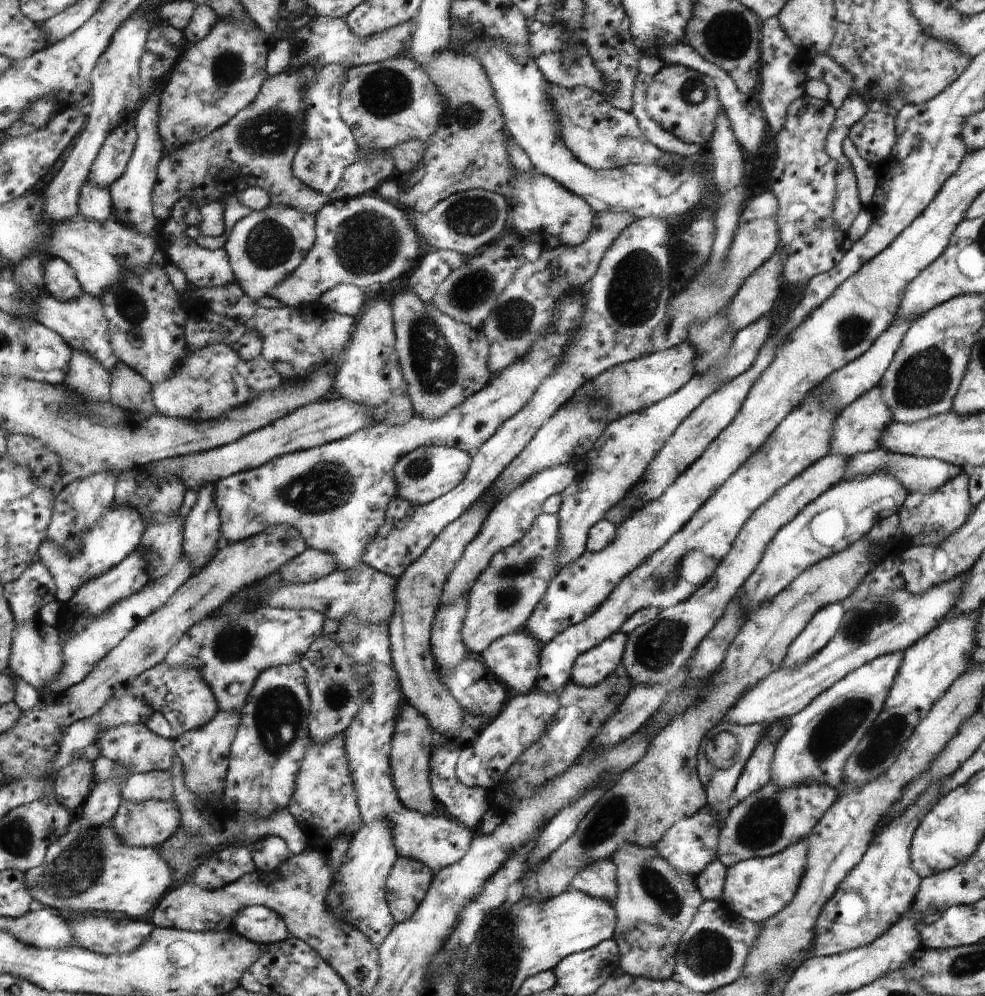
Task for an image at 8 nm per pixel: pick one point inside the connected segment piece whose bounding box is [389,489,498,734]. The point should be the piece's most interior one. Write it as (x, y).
(419, 594)

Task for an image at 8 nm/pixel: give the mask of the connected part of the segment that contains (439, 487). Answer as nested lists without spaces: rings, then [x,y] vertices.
[[[443,445],[416,448],[411,455],[403,456],[394,469],[398,496],[414,505],[426,505],[441,495],[459,487],[471,469],[472,456],[462,449]]]

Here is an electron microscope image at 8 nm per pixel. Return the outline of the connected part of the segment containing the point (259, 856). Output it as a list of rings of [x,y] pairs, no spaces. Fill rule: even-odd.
[[[277,836],[252,840],[248,844],[255,866],[262,872],[272,872],[292,856],[287,844]]]

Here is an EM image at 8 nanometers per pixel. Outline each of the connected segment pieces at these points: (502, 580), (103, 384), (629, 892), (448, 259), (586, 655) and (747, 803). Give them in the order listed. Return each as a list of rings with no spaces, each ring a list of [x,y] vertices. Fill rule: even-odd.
[[[542,513],[535,520],[532,528],[528,530],[523,539],[520,539],[512,547],[504,548],[503,551],[500,551],[494,557],[487,571],[479,577],[467,596],[467,610],[463,619],[462,638],[469,654],[480,656],[497,639],[512,632],[525,629],[532,612],[545,598],[548,586],[555,579],[558,572],[558,539],[558,516]]]
[[[73,349],[71,370],[65,384],[91,400],[112,400],[113,377],[96,355]]]
[[[625,843],[610,856],[610,860],[617,869],[618,894],[614,906],[619,919],[614,940],[619,946],[622,958],[620,971],[625,971],[634,977],[645,977],[652,980],[671,979],[675,973],[676,946],[686,928],[695,919],[705,899],[699,892],[694,879],[667,861],[655,846],[640,847]]]
[[[430,250],[424,259],[416,264],[416,269],[409,273],[408,287],[418,293],[422,300],[431,302],[443,281],[460,268],[460,264],[466,264],[468,258],[470,256],[450,250]]]
[[[621,630],[584,652],[572,668],[571,682],[582,687],[598,685],[621,664],[626,644],[627,636]]]
[[[768,782],[754,795],[731,808],[728,819],[719,831],[717,859],[730,867],[755,857],[775,856],[808,836],[837,799],[838,793],[834,788],[816,782],[788,789],[778,789]]]

